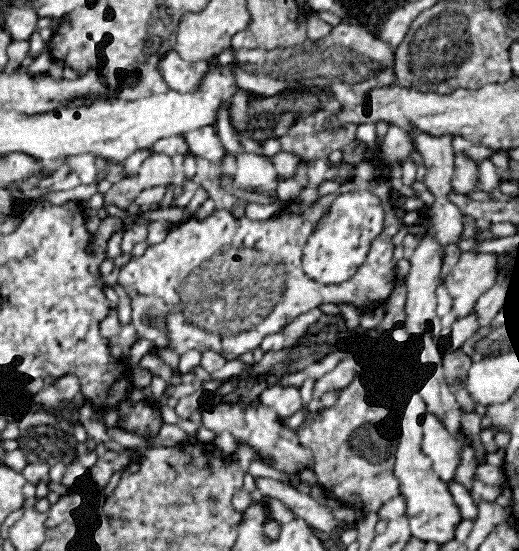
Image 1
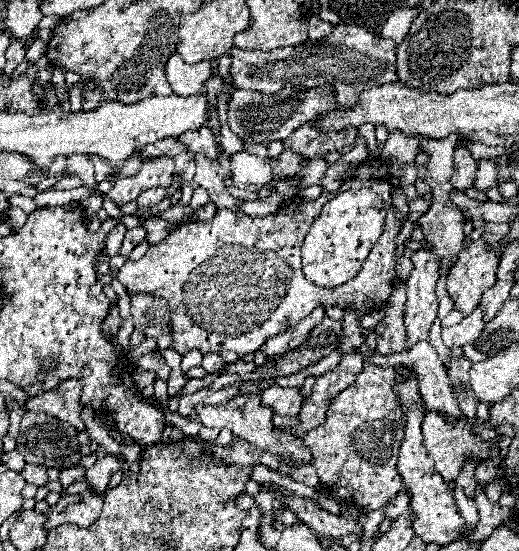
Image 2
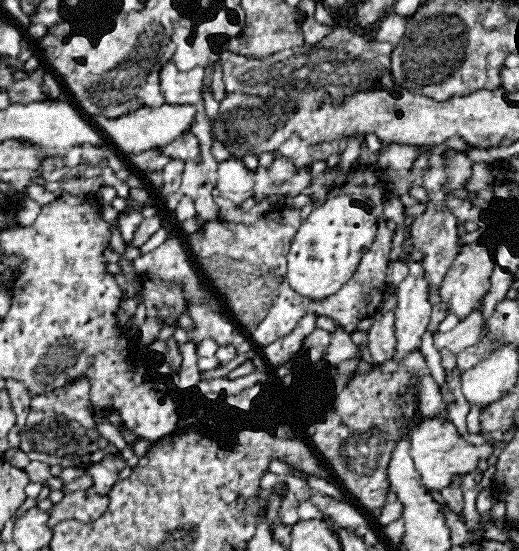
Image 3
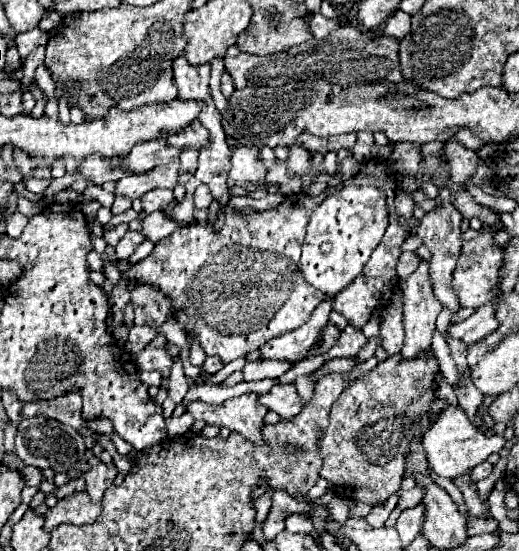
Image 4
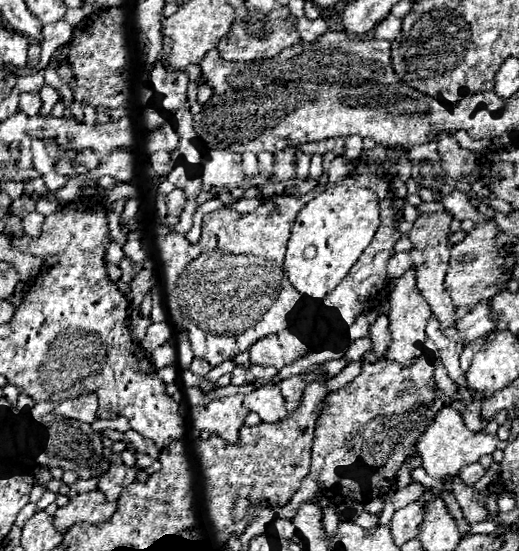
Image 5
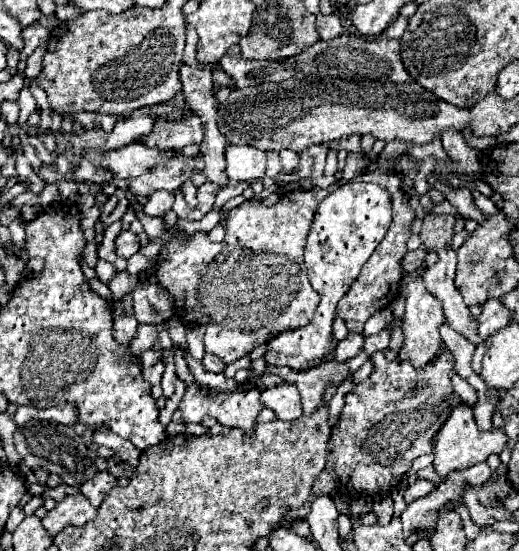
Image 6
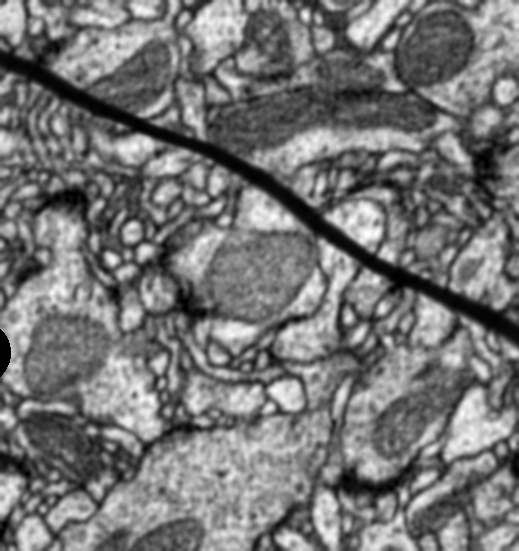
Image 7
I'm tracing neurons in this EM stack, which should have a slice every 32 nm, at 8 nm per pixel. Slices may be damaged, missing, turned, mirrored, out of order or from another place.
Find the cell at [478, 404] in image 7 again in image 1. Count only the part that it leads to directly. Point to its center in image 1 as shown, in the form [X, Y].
[441, 446]

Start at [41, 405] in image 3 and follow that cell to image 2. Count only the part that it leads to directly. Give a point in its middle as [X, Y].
[65, 404]

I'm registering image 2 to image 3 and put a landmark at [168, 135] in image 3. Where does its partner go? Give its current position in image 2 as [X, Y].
[180, 126]

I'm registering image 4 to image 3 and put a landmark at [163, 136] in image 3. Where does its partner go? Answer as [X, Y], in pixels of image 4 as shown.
[175, 127]

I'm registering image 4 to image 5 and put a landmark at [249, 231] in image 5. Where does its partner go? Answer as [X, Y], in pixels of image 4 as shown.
[269, 227]

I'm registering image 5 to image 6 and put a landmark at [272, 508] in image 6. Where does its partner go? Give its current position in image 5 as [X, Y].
[250, 512]

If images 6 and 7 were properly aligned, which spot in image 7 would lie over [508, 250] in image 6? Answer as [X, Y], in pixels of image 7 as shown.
[501, 263]

